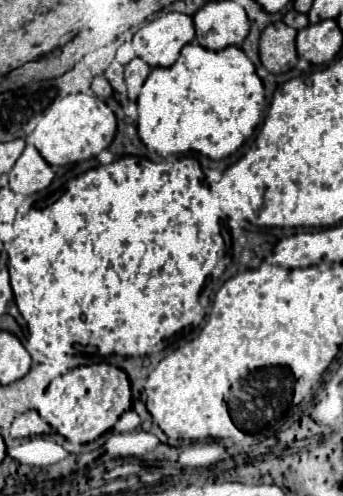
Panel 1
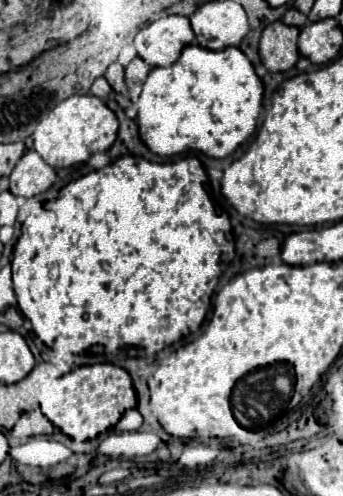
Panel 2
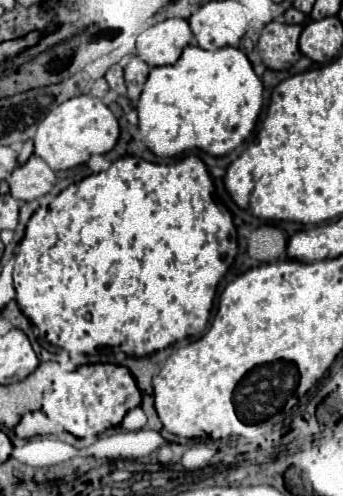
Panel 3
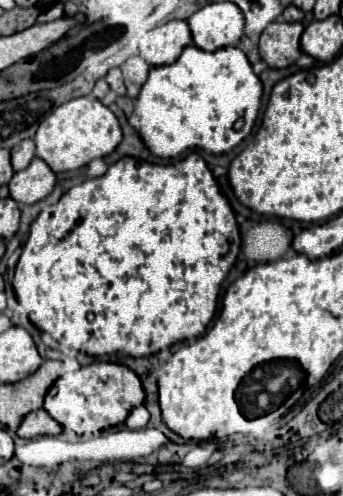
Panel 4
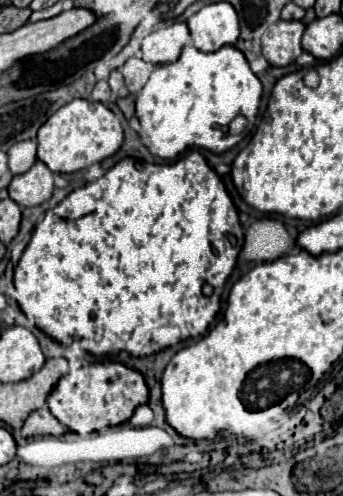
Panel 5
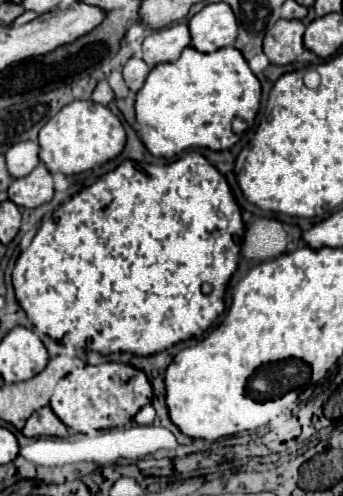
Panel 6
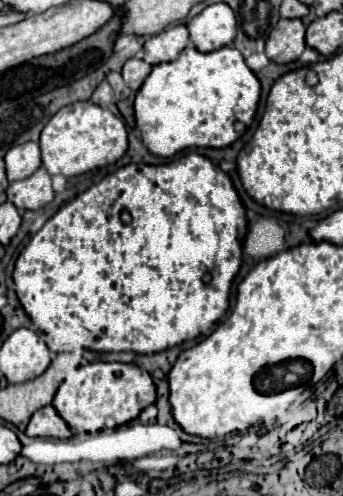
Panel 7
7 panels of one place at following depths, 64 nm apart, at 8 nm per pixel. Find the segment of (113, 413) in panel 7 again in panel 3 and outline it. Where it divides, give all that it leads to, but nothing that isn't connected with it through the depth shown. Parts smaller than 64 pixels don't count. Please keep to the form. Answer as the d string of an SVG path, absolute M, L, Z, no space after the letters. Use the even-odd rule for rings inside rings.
M86 364L66 374L44 392L42 412L76 438L94 436L122 422L128 410L140 406L142 394L128 368L118 364Z

